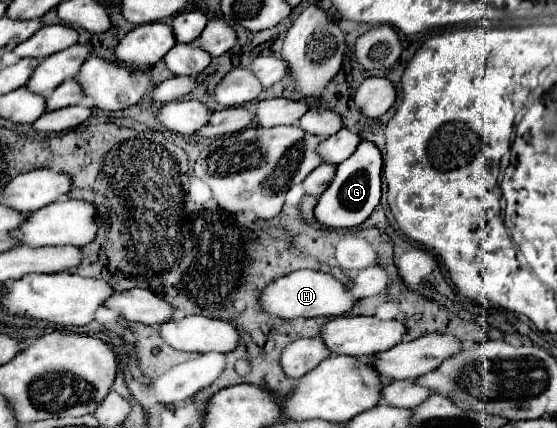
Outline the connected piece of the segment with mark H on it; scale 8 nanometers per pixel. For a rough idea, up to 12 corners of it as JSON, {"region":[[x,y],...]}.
{"region":[[302,269],[270,281],[266,313],[344,315],[356,297],[332,275]]}

